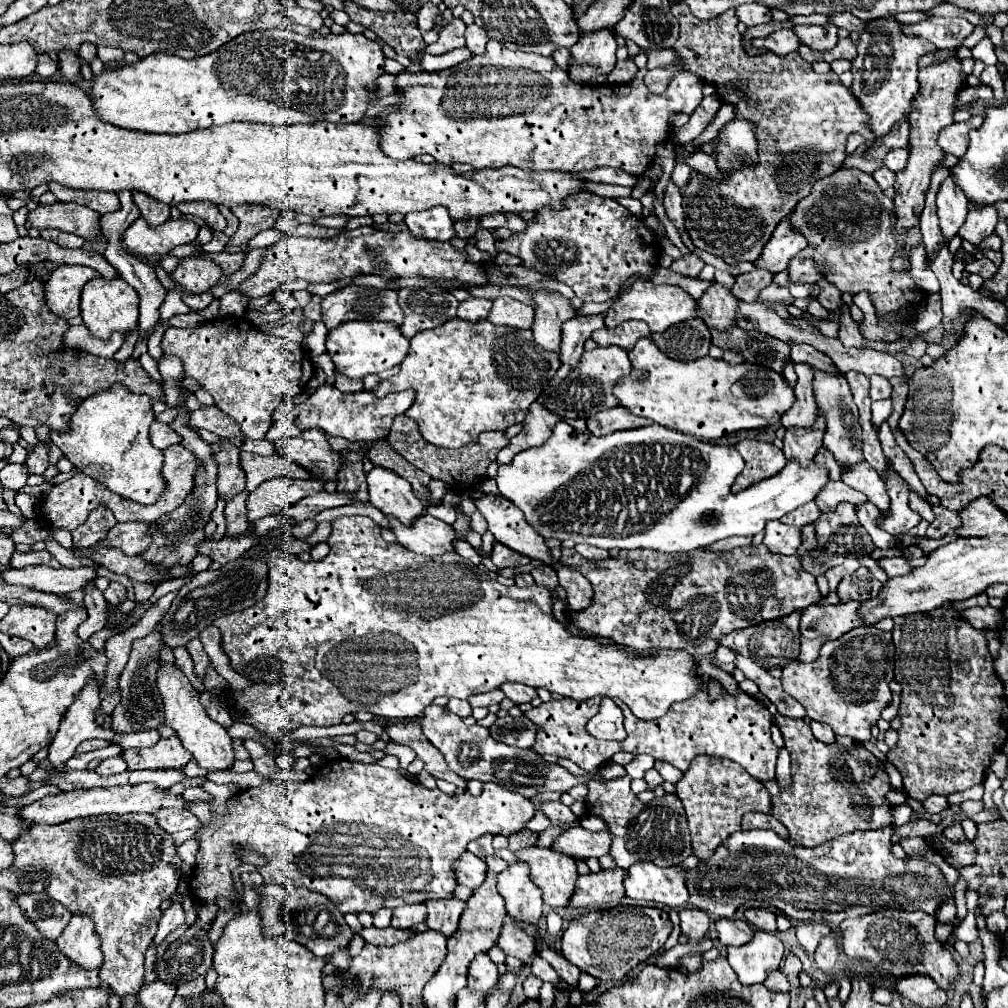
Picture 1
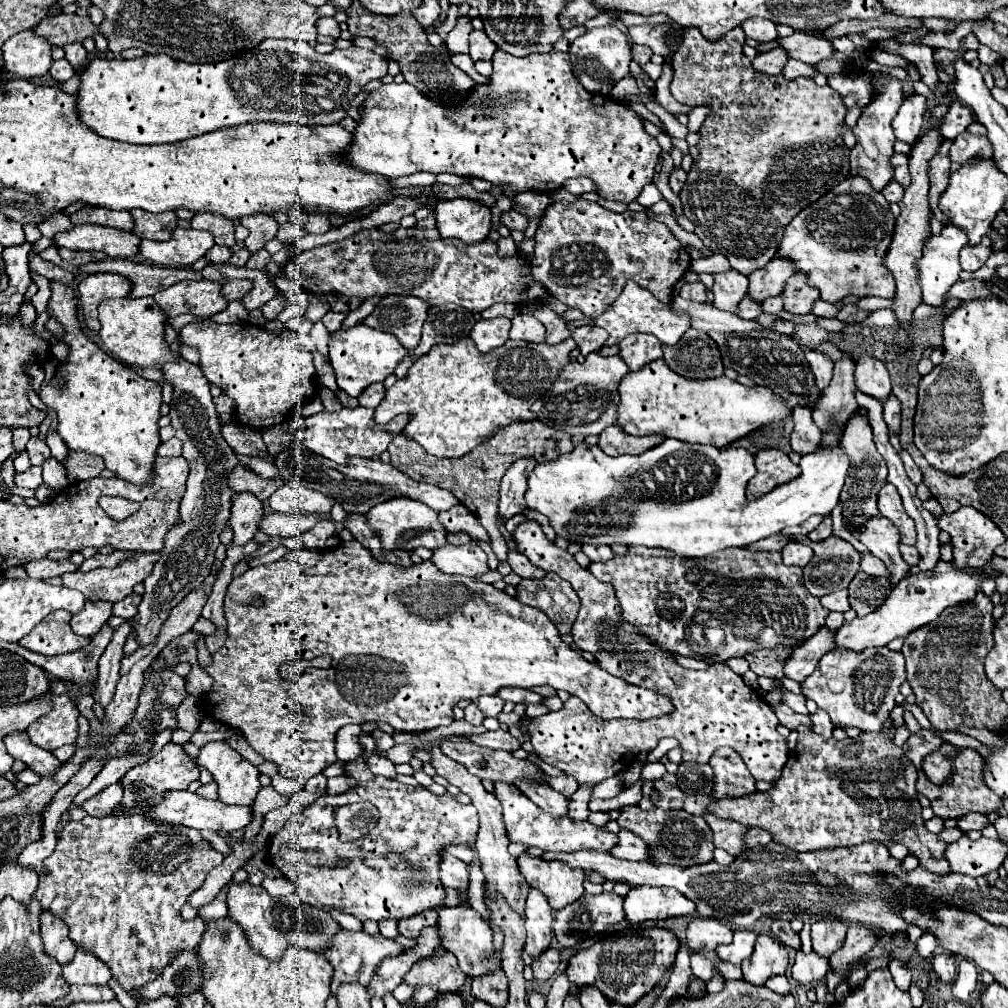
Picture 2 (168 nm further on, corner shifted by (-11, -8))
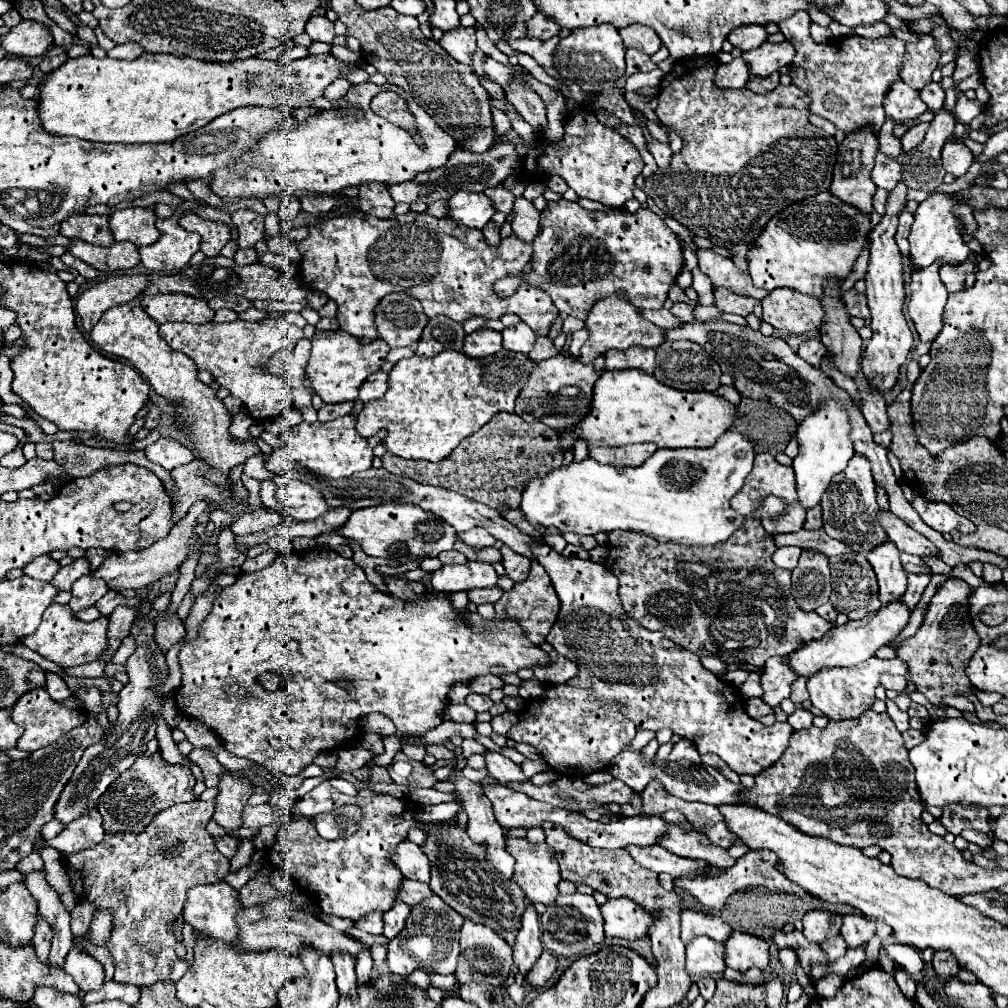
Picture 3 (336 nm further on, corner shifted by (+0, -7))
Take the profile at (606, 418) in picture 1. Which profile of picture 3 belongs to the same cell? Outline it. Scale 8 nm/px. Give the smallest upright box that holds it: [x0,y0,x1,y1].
[588,442,656,466]

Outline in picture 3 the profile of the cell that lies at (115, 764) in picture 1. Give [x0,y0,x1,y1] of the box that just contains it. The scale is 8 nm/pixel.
[44,808,104,856]

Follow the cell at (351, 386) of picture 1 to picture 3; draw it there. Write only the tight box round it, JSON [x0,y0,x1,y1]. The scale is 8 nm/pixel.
[358,370,388,404]

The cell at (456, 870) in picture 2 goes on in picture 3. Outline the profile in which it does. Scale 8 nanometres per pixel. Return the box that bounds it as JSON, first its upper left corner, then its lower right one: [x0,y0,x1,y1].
[392,842,430,882]

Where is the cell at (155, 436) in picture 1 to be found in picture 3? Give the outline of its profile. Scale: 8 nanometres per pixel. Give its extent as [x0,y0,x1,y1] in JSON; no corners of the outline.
[144,438,194,470]

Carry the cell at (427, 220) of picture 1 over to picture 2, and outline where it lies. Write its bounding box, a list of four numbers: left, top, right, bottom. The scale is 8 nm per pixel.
[435,199,493,243]

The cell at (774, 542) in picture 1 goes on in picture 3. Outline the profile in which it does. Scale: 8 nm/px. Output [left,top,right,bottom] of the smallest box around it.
[772,546,800,570]

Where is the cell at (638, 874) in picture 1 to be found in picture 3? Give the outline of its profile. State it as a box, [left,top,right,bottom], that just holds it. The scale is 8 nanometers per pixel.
[602,898,660,940]

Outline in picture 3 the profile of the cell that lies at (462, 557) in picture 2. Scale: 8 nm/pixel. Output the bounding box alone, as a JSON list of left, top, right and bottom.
[432,560,498,592]

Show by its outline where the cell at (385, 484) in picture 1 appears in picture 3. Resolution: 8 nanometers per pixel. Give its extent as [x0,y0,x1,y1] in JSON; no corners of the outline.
[338,504,456,564]

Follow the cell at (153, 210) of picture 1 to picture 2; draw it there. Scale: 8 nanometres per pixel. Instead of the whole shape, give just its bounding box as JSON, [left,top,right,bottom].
[131,209,177,241]

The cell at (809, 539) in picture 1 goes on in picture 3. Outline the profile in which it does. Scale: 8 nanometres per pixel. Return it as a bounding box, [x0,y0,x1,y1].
[804,506,822,530]

